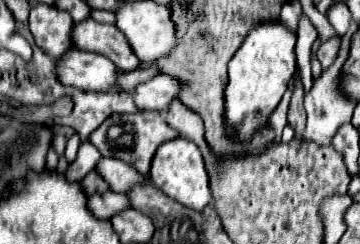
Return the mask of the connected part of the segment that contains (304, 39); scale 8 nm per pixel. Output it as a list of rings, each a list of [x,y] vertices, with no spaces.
[[[301,16],[299,28],[297,28],[297,66],[301,70],[301,82],[303,82],[305,90],[309,90],[313,84],[309,54],[311,54],[311,46],[315,42],[315,38],[317,38],[315,26],[309,22],[307,16]]]

